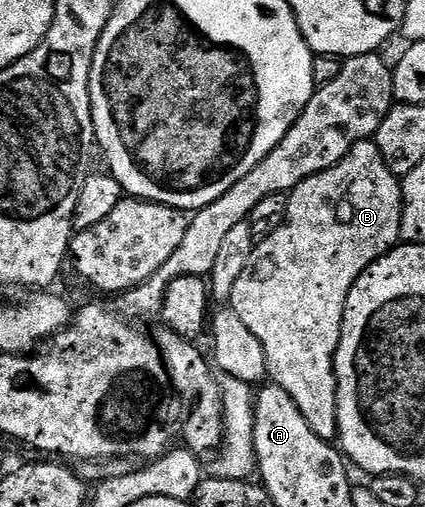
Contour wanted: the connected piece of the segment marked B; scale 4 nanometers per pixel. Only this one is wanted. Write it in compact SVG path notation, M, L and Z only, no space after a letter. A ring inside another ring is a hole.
M376 142L357 143L343 161L288 192L287 221L254 246L247 269L235 281L231 309L259 337L267 357L268 378L299 405L299 413L321 439L337 439L337 370L333 361L341 340L347 297L370 265L398 246L401 239L401 185L387 169Z

